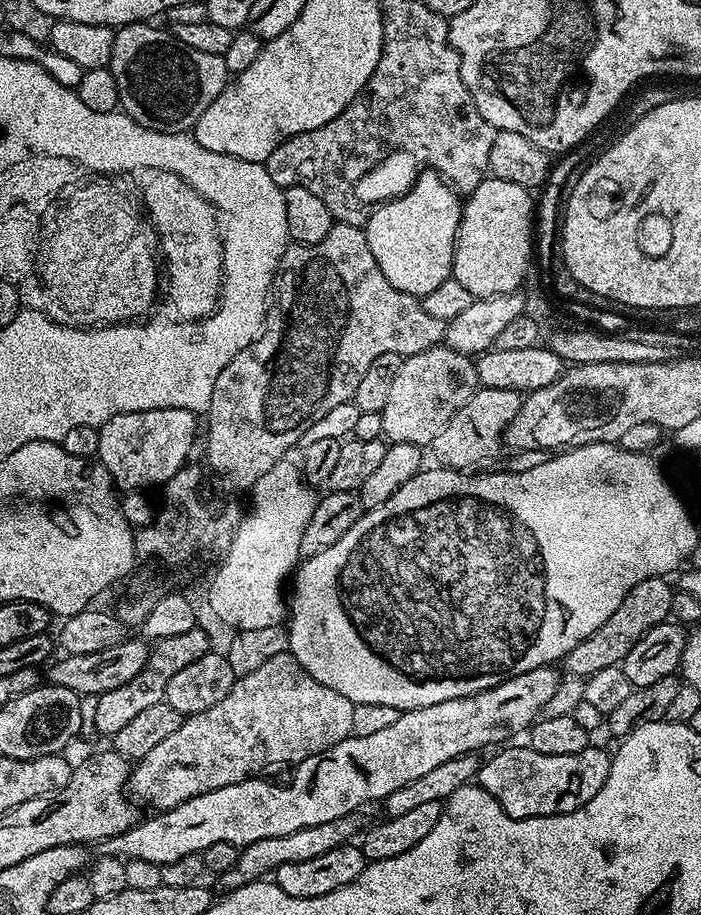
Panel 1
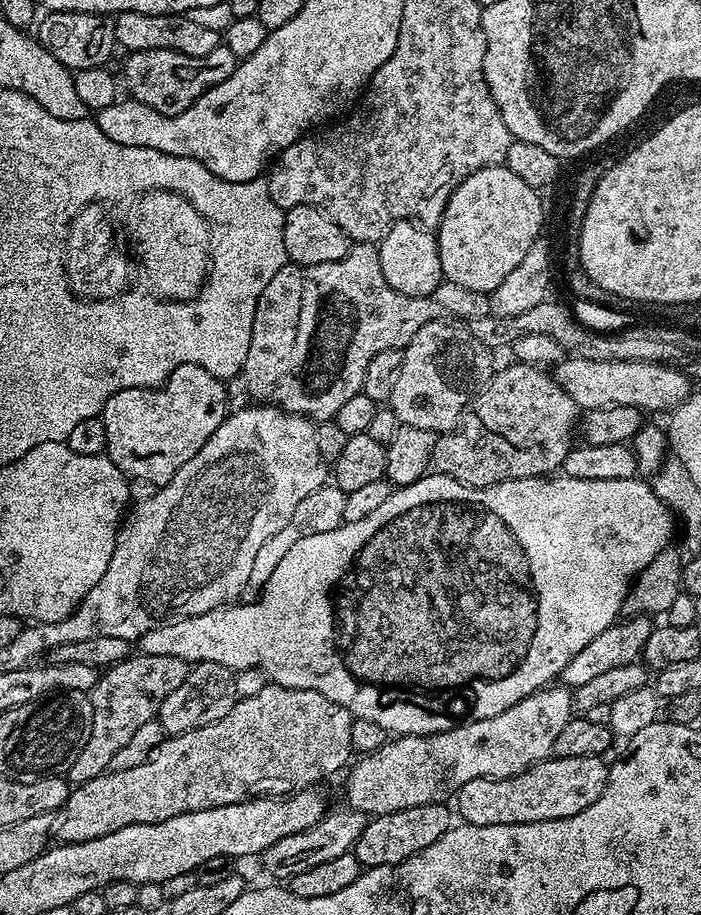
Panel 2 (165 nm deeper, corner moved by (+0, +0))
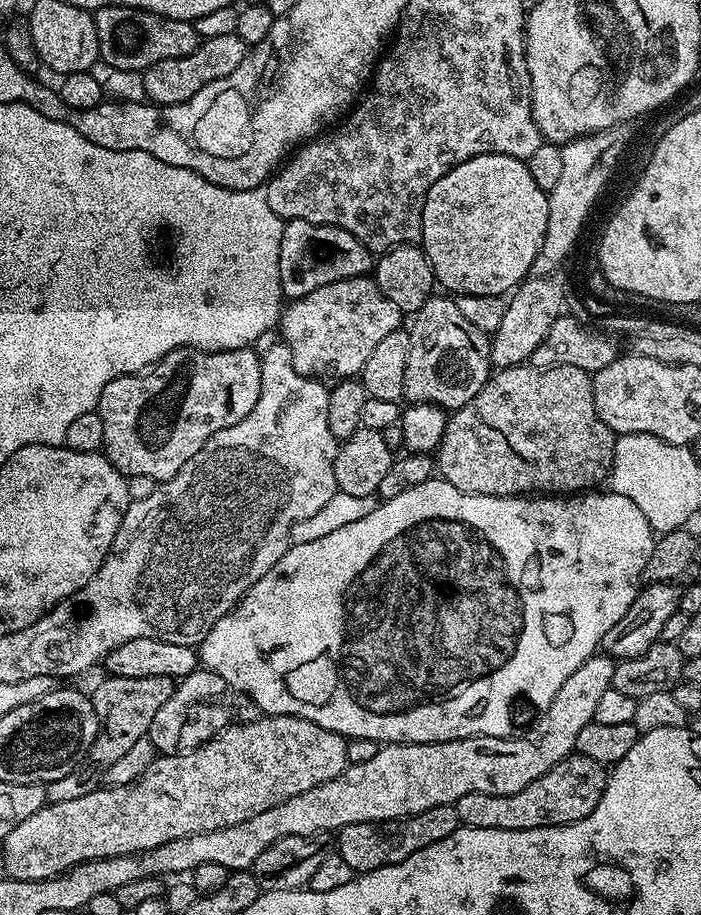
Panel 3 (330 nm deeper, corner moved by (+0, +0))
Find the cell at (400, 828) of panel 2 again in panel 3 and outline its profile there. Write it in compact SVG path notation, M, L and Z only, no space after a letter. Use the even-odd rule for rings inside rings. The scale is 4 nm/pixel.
M443 804L430 810L422 810L413 816L403 816L401 820L354 822L335 833L334 848L350 865L352 873L359 874L406 862L410 854L418 854L418 850L426 850L426 846L434 846L434 842L450 838L450 834L454 834L454 830L459 827L461 823L455 804Z

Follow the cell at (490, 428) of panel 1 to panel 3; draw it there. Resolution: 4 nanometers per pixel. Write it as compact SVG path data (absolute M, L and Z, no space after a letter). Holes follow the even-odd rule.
M531 363L516 364L513 368L502 368L493 371L488 380L482 386L482 390L478 390L478 394L474 394L474 398L470 398L470 402L466 402L466 406L455 409L449 415L448 425L446 426L446 434L442 434L442 442L438 451L435 453L434 460L438 465L439 475L446 482L450 482L450 486L454 486L463 492L470 494L478 494L479 496L522 496L525 494L580 494L585 490L595 489L597 486L609 479L612 471L612 463L614 462L614 450L616 449L617 433L610 430L610 426L606 426L606 422L602 422L602 418L598 418L598 410L594 410L594 390L592 389L592 376L586 370L578 370L578 366L554 366L553 368L533 368Z

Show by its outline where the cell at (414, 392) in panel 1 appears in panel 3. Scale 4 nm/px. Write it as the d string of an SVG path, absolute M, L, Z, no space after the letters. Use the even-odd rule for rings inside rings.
M444 294L429 296L411 320L403 399L413 404L437 404L445 410L466 406L494 371L489 333L473 326L458 311L455 299Z

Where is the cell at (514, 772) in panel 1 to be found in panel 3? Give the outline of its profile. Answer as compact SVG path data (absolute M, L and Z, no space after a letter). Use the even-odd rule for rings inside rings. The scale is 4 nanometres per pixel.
M573 754L558 762L558 766L546 770L542 778L534 778L530 786L522 786L518 794L462 794L462 798L458 798L455 803L456 813L463 827L478 830L534 830L546 826L562 826L586 818L590 810L598 806L607 784L608 772L605 765L594 762L594 758Z

